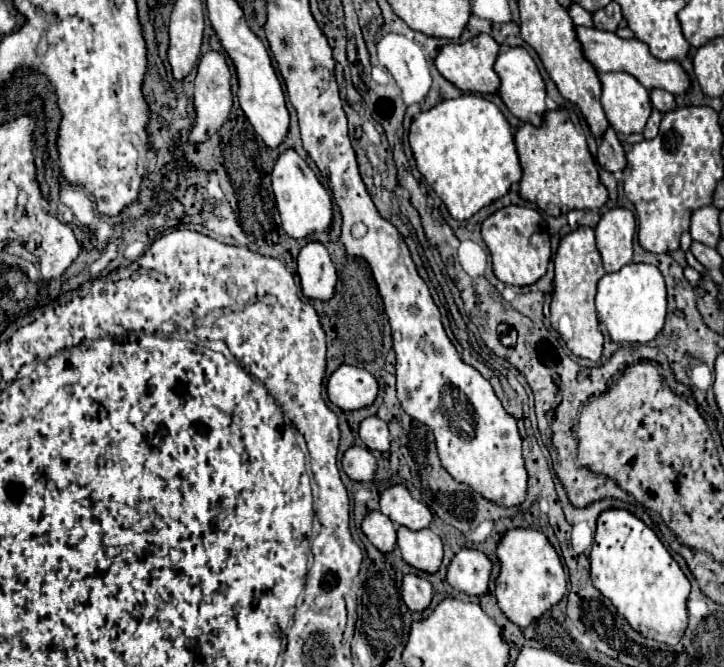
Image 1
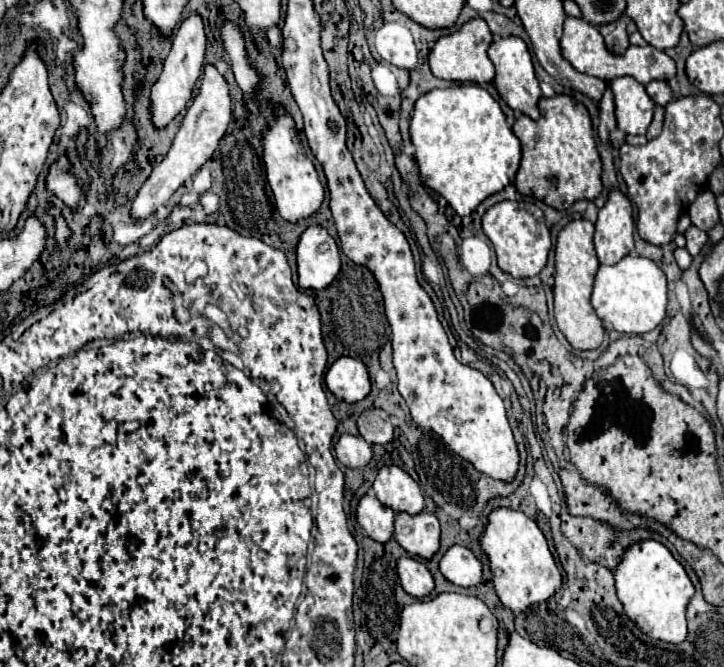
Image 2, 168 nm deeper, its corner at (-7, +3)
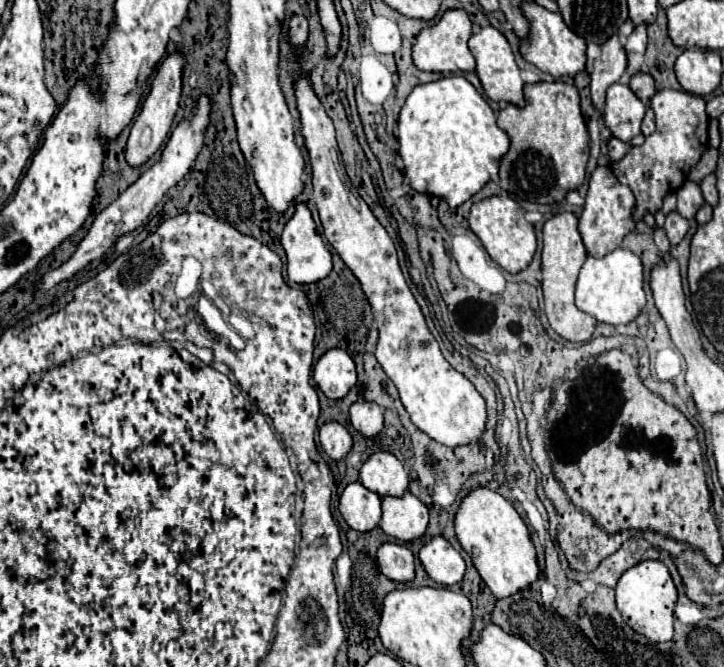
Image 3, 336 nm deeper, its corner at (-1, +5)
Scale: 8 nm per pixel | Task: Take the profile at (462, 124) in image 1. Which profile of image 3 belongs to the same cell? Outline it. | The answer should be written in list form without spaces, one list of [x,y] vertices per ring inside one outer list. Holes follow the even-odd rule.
[[[457,74],[411,90],[397,118],[397,140],[407,184],[415,192],[443,198],[451,208],[461,206],[489,180],[497,180],[499,160],[509,150],[509,136],[495,124],[485,98]]]

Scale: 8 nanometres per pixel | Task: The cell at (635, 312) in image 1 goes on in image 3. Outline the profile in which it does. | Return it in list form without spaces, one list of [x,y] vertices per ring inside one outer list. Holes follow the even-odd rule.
[[[617,248],[605,254],[603,258],[587,256],[575,286],[575,304],[579,310],[591,314],[597,322],[617,326],[635,320],[641,308],[645,306],[645,302],[647,300],[643,292],[643,266],[639,256],[623,248]]]

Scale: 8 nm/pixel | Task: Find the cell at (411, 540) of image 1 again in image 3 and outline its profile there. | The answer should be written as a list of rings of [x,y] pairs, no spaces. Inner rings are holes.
[[[405,492],[405,496],[383,496],[381,498],[381,508],[383,516],[379,526],[383,528],[385,534],[411,542],[423,536],[427,530],[429,522],[429,512],[427,506],[413,496],[411,492]]]

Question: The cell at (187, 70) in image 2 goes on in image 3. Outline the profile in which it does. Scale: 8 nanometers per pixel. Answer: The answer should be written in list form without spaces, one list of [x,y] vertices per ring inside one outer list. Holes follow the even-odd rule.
[[[179,52],[167,56],[159,64],[159,70],[157,70],[157,74],[153,78],[153,84],[151,84],[151,92],[145,98],[145,102],[141,106],[141,112],[135,118],[133,126],[131,126],[131,134],[129,134],[129,140],[127,140],[125,160],[127,160],[127,164],[131,168],[137,168],[137,166],[145,164],[161,148],[161,144],[165,142],[165,138],[169,134],[169,128],[171,128],[171,122],[173,122],[173,116],[175,116],[177,108],[179,108],[179,98],[181,98],[181,70],[183,70],[183,64],[185,64],[185,58]]]

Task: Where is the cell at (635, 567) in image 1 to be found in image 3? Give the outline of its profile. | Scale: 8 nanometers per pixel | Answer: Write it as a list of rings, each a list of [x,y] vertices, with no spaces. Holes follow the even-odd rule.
[[[645,560],[627,570],[617,584],[617,608],[637,634],[653,640],[667,642],[673,638],[673,608],[677,602],[677,590],[661,560]]]

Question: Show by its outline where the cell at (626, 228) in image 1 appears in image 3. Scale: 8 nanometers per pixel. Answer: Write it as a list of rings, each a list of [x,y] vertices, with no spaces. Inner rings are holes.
[[[609,166],[595,168],[595,172],[589,178],[589,188],[587,188],[583,210],[579,214],[579,234],[583,238],[587,252],[595,258],[601,258],[601,256],[613,252],[615,248],[619,248],[623,238],[631,230],[635,230],[633,212],[635,212],[633,192],[613,176]]]

